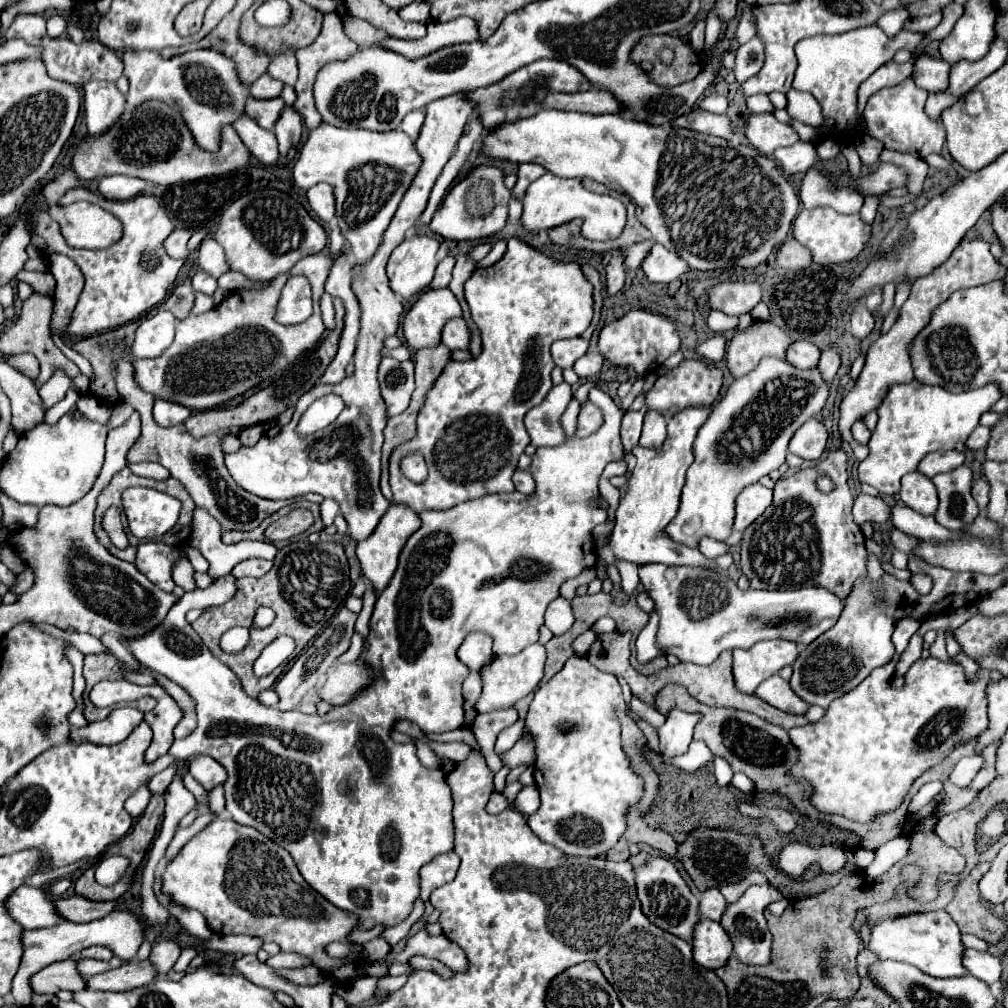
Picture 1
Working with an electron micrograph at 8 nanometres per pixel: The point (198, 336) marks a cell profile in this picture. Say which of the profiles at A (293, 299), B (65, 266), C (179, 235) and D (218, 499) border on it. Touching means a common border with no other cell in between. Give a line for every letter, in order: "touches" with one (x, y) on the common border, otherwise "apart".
A: touches (280, 296)
B: apart
C: apart
D: touches (139, 384)

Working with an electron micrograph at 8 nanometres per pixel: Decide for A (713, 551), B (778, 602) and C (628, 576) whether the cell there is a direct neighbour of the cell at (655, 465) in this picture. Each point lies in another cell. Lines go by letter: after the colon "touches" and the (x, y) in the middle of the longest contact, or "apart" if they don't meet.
A: touches (705, 555)
B: touches (680, 565)
C: touches (626, 560)

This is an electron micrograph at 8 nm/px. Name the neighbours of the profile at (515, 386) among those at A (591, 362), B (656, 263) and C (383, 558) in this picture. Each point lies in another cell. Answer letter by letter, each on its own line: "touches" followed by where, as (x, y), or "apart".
A: apart
B: apart
C: touches (407, 506)

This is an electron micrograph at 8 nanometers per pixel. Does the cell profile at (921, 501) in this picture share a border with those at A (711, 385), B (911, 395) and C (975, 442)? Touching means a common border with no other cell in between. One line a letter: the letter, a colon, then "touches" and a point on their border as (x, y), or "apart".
A: apart
B: touches (901, 477)
C: apart

